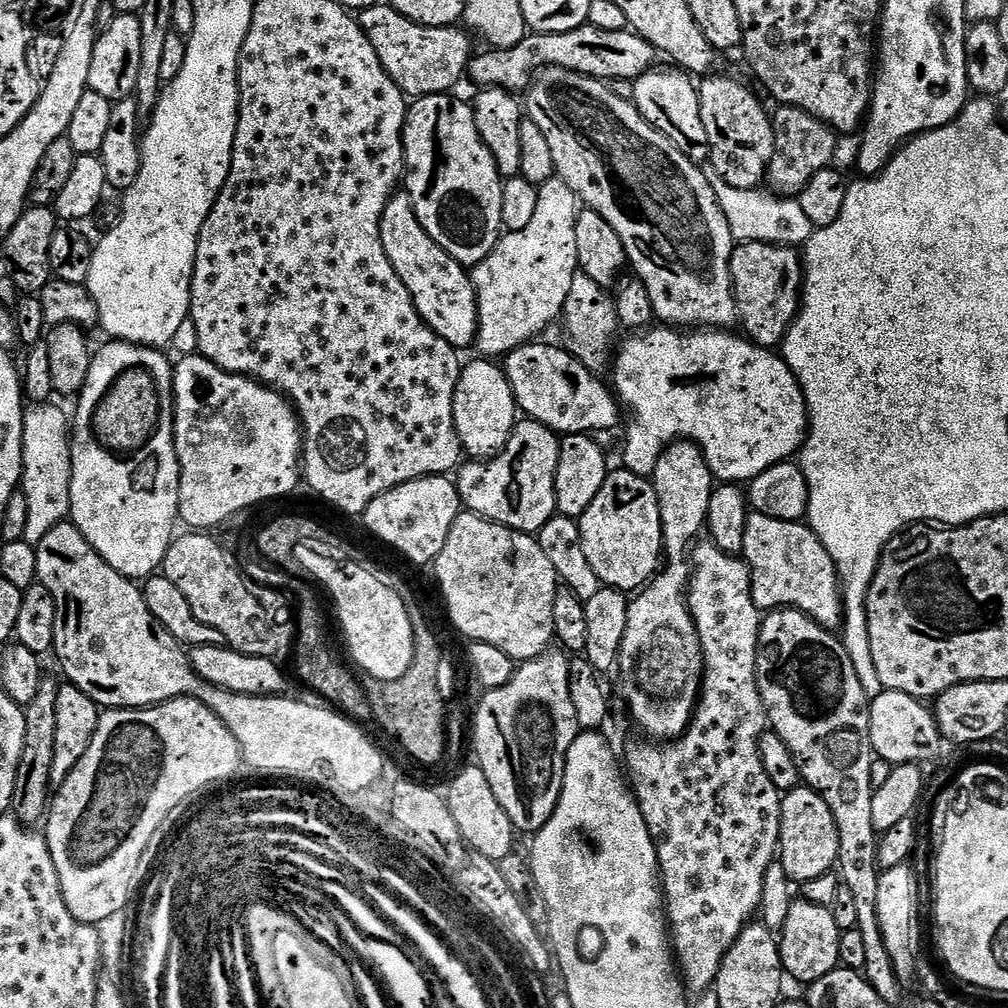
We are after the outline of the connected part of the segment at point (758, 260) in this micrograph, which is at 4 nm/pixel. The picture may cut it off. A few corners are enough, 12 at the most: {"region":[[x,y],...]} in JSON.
{"region":[[737,243],[730,274],[743,335],[775,349],[796,321],[795,247]]}

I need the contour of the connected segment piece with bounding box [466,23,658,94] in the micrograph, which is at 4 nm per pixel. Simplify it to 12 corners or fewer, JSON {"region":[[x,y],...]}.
{"region":[[593,24],[473,55],[467,79],[520,94],[545,68],[634,82],[646,38]]}

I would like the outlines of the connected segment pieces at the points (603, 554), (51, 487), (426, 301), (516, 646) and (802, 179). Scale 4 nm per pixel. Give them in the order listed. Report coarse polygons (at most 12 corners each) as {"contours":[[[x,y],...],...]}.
{"contours":[[[609,471],[578,517],[601,585],[632,594],[664,551],[649,477]],[[27,407],[23,540],[36,547],[71,508],[70,418]],[[393,195],[382,250],[420,319],[457,350],[476,343],[469,269]],[[461,511],[434,561],[452,624],[523,662],[553,643],[539,539]],[[801,108],[774,112],[767,183],[799,197],[836,156],[838,134]]]}

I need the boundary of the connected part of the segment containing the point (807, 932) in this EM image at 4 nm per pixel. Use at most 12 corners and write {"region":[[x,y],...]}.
{"region":[[793,899],[778,933],[789,977],[811,986],[840,964],[832,908]]}

